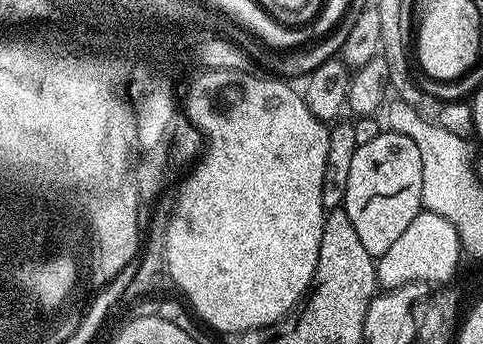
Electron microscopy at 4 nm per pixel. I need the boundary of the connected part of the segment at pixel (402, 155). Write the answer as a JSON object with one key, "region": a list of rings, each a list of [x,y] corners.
{"region":[[[384,129],[377,136],[373,136],[369,144],[356,146],[341,209],[349,216],[365,252],[369,252],[376,260],[389,252],[389,247],[405,233],[405,228],[409,228],[409,224],[413,224],[415,217],[424,209],[421,196],[421,152],[417,152],[415,141],[395,130]]]}

